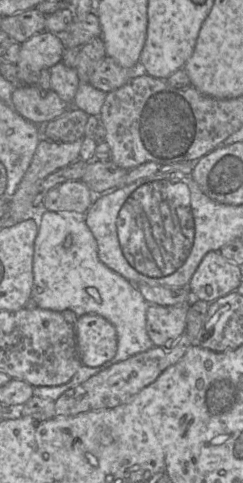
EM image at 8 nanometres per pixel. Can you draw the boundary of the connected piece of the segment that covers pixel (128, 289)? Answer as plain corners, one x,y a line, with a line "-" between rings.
48,210
44,212
34,244
33,287
31,297
41,309
48,309
60,313
64,310
71,310
75,312
78,317
86,314
100,315
112,323
117,331
117,351
111,360
97,367
89,367
82,364
72,379
63,385
34,386
34,396
55,401
64,392
85,382
91,376
133,355
145,352
154,346
146,329
146,313
149,304
135,284
129,282
100,261
97,241
86,224
85,214
83,213
75,211
54,212

